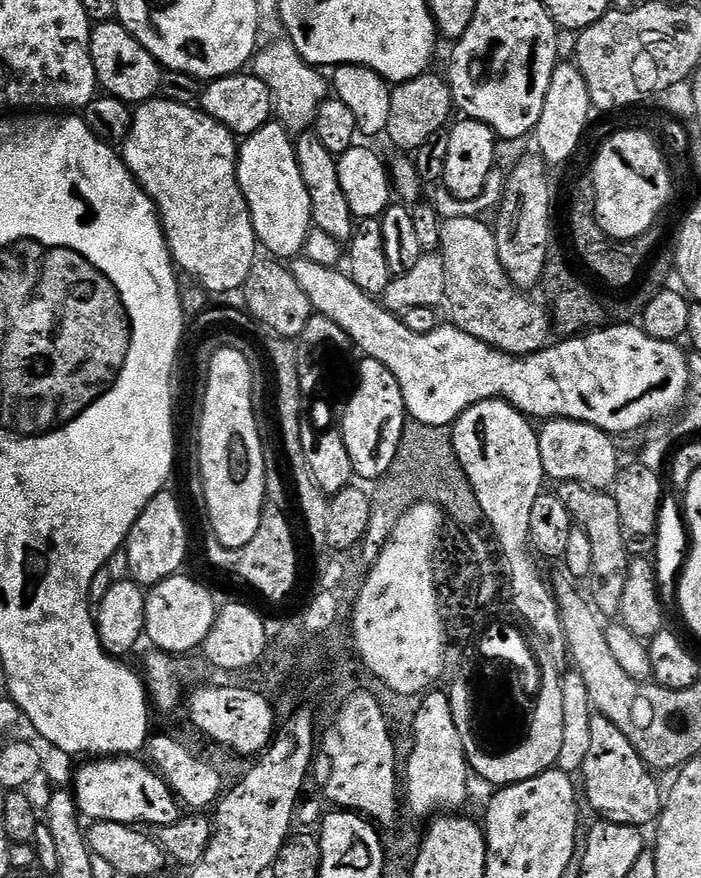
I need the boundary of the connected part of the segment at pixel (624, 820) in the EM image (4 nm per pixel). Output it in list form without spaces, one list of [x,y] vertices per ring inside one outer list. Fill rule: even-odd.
[[[595,713],[590,727],[591,749],[582,771],[583,795],[594,806],[601,821],[641,830],[647,829],[647,824],[655,825],[666,803],[665,793],[660,793],[660,784],[656,781],[657,773],[648,767],[638,750],[634,750],[630,738],[626,738],[626,734],[622,734],[622,730],[607,717]]]

